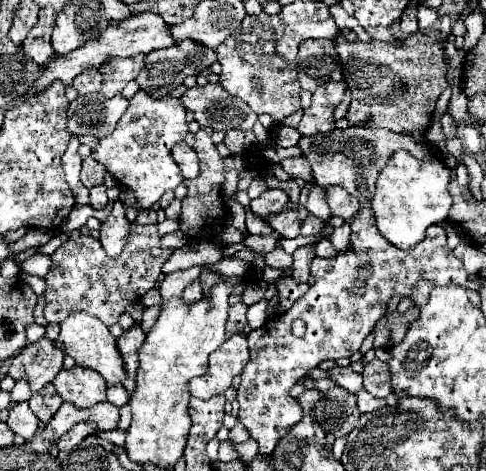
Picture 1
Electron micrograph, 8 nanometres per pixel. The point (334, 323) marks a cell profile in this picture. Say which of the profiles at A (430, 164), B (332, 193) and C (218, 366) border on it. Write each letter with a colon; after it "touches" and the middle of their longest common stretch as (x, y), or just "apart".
A: touches (389, 241)
B: touches (355, 214)
C: touches (248, 354)

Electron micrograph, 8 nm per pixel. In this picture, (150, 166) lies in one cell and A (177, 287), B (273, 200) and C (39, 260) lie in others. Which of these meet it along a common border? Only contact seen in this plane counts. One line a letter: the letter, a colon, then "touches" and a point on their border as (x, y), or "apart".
A: apart
B: apart
C: apart

